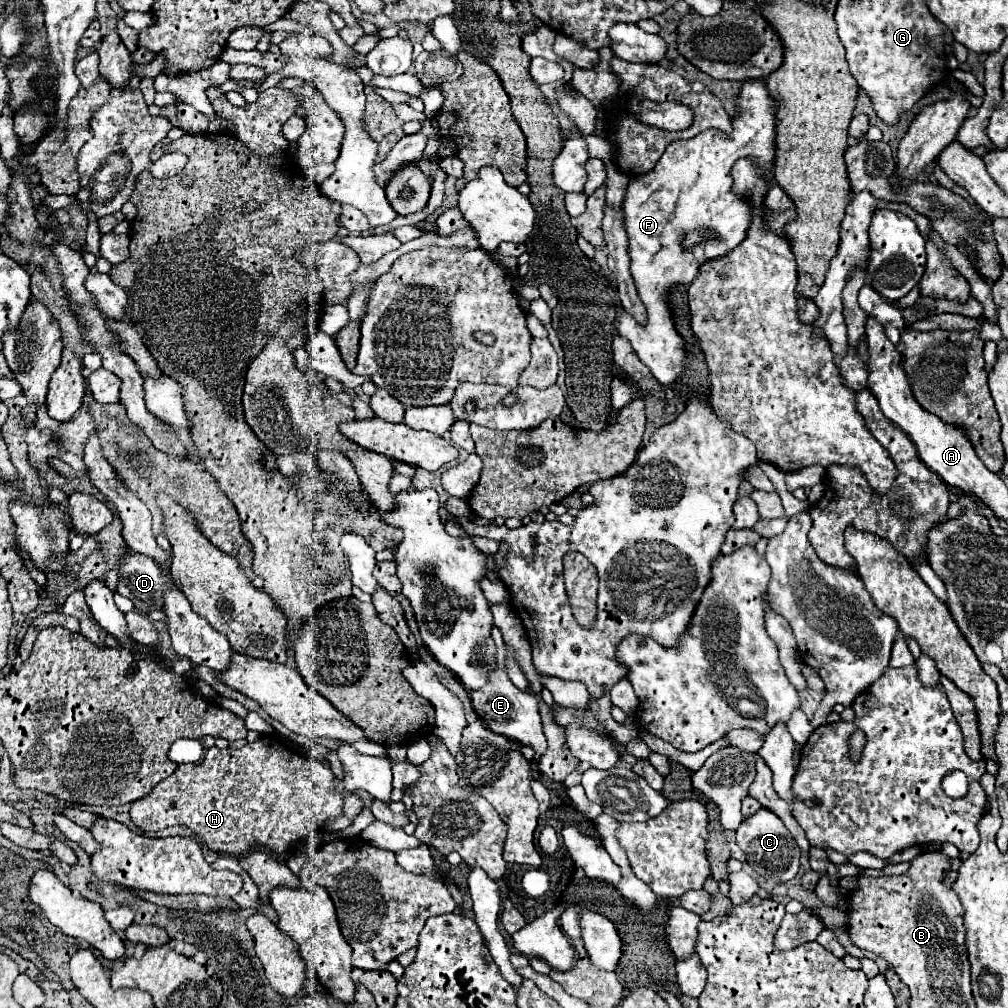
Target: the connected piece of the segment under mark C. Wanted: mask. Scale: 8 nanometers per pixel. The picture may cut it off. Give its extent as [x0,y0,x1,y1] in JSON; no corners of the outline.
[737,808,799,884]

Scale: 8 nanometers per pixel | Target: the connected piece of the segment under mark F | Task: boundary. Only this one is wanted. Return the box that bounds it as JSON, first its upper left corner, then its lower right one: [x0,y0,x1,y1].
[617,80,777,386]

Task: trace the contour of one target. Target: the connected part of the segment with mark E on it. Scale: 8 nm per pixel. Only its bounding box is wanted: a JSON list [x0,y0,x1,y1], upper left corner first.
[471,670,547,754]

